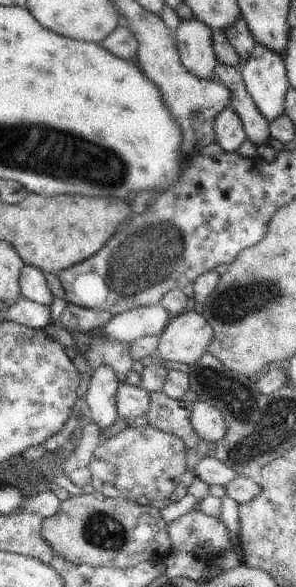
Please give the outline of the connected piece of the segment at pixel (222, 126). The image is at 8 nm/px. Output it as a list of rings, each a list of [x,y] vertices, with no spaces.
[[[227,107],[214,119],[215,142],[226,152],[237,152],[241,143],[248,139],[243,122],[237,112]]]

